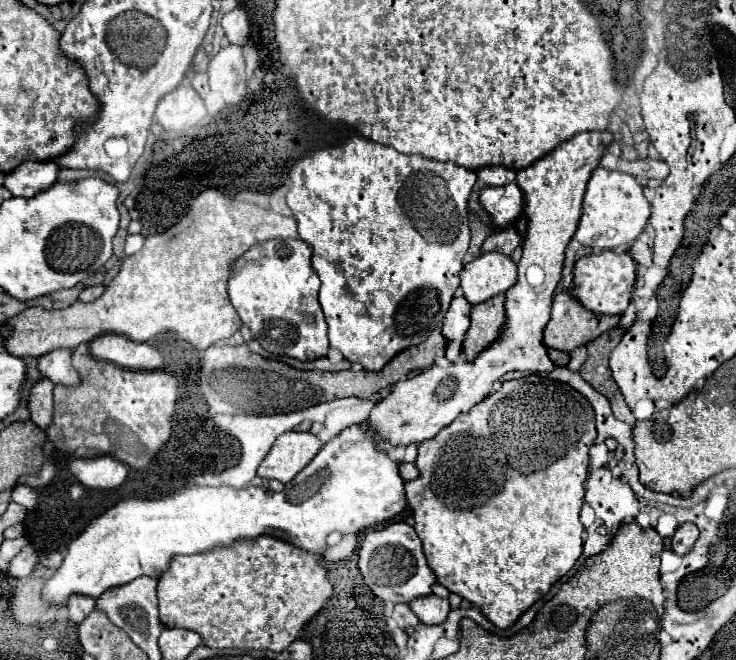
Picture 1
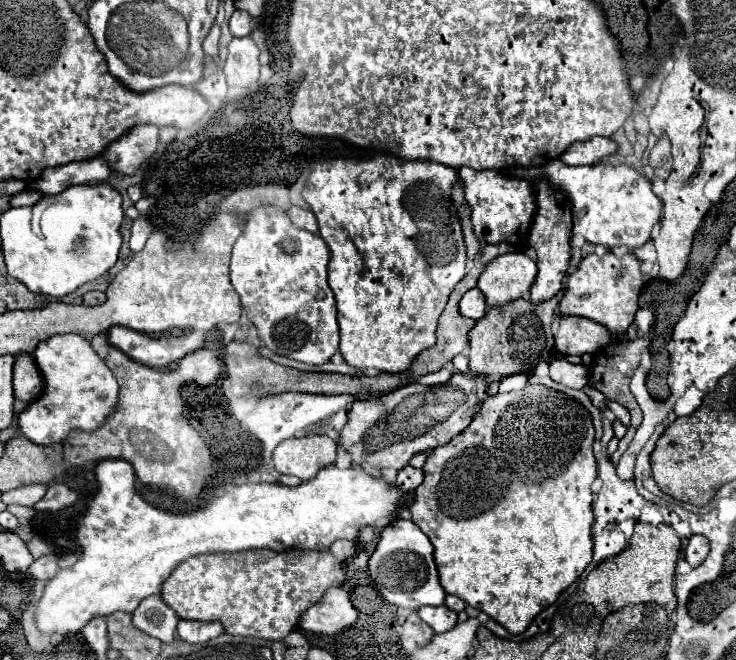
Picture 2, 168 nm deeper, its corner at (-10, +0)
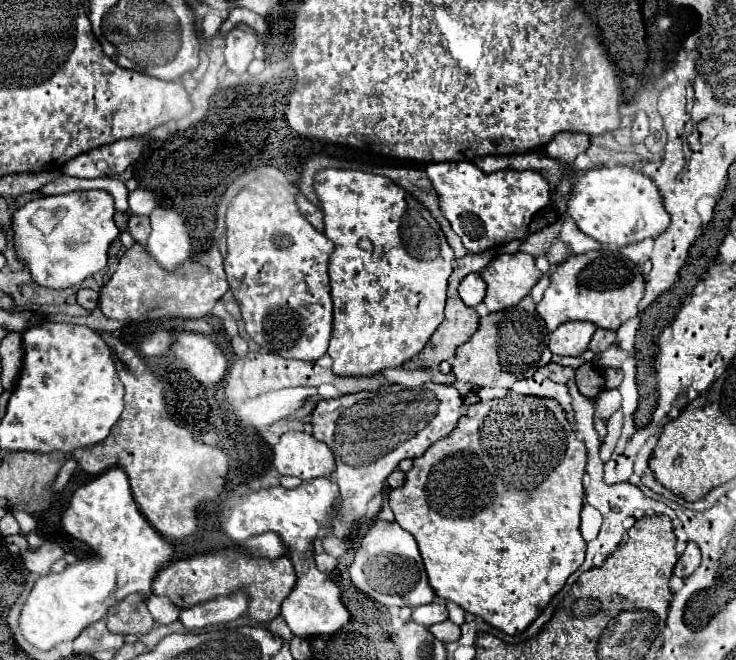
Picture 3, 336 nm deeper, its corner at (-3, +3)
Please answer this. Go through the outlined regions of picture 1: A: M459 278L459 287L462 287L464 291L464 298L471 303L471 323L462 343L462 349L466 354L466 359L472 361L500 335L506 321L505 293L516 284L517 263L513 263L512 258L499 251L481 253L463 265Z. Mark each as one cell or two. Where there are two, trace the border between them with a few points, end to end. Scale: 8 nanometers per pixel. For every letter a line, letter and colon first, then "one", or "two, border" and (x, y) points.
A: two, border (504, 294), (499, 292), (486, 300), (471, 305)

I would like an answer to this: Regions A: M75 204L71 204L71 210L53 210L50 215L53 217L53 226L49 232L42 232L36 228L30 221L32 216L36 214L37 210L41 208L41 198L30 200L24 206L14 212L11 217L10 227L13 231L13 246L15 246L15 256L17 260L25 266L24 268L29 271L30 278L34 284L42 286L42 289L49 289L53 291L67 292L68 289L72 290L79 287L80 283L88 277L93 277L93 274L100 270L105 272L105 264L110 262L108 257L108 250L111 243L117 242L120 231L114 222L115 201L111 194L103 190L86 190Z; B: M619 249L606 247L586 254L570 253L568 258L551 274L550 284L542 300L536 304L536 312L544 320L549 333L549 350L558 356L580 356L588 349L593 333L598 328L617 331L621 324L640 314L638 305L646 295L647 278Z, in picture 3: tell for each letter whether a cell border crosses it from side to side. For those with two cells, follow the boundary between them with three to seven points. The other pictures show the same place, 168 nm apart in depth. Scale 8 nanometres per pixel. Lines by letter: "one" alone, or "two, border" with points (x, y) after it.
A: one
B: two, border (598, 326), (591, 321), (569, 320), (561, 323), (550, 332)

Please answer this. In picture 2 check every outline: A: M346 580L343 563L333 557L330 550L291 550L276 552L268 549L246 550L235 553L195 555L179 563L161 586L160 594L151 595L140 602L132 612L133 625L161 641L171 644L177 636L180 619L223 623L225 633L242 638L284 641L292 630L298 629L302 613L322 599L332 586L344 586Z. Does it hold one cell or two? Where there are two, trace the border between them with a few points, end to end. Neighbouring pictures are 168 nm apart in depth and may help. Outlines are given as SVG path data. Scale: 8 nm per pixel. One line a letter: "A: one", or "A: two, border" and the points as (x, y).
A: two, border (160, 594), (161, 598), (179, 619)

